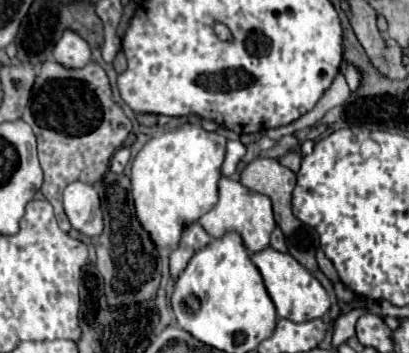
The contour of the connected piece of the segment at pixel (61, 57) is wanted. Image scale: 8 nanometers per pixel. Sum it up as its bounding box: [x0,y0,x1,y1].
[53,29,91,69]

